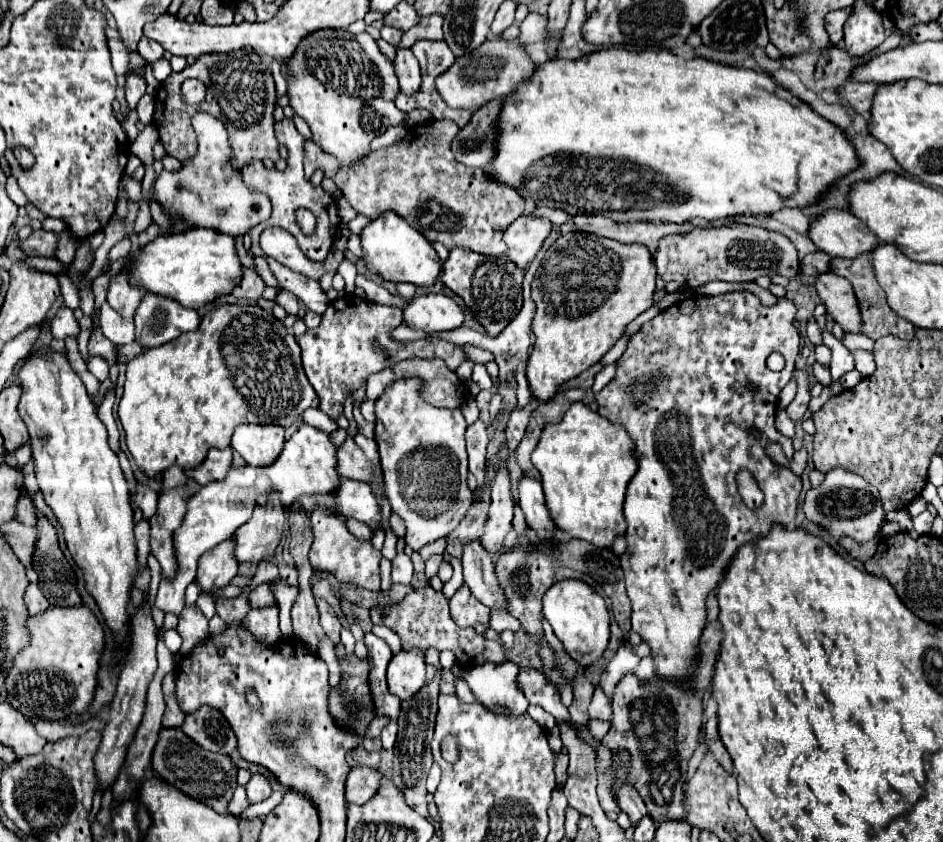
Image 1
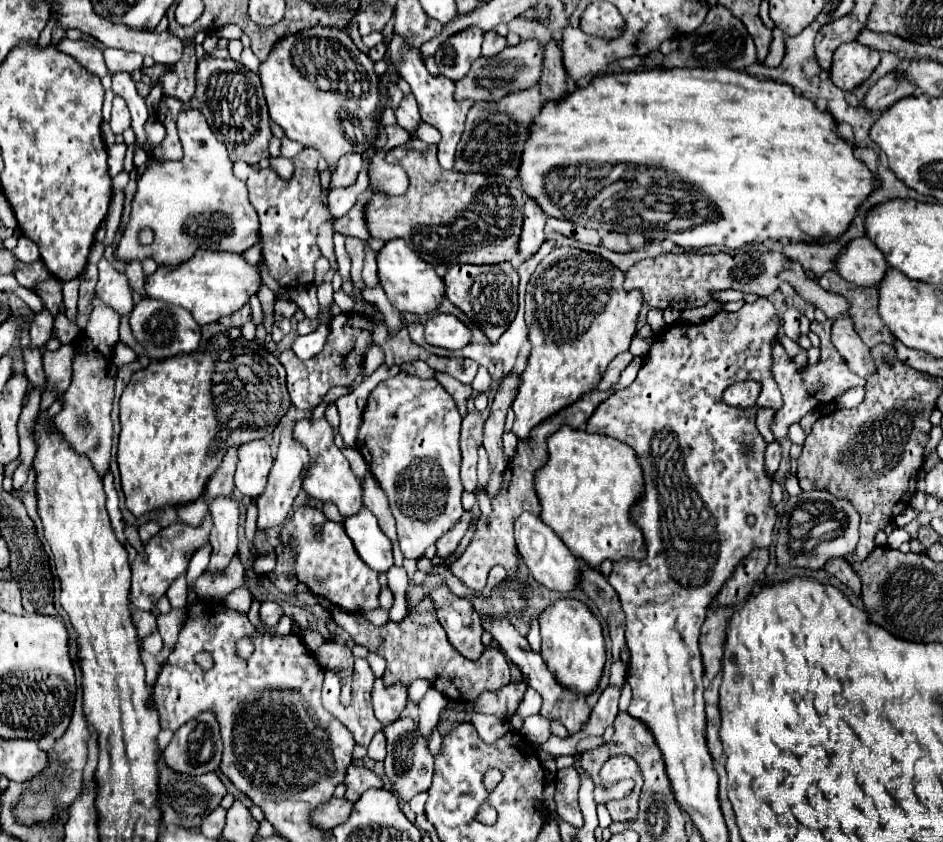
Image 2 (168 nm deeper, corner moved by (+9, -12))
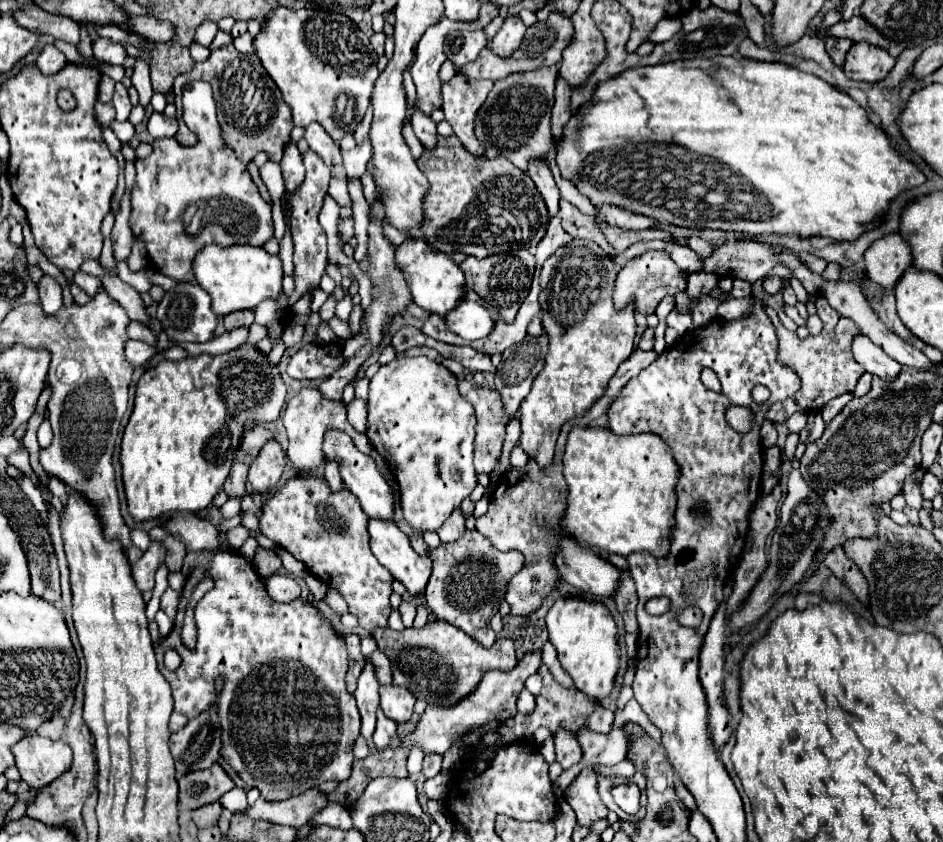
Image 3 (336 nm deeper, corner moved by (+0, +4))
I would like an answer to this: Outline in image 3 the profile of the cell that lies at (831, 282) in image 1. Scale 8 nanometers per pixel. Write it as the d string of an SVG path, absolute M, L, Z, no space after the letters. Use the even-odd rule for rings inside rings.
M860 334L856 342L852 342L852 352L856 362L862 364L866 372L882 378L884 382L894 380L902 370L902 366L896 360L892 360L880 346L872 344L872 340L868 340L868 336L864 334Z

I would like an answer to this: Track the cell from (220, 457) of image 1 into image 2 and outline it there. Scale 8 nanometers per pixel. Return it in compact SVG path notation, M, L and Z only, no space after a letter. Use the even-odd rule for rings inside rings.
M231 446L221 462L221 466L213 472L209 482L205 484L205 498L213 500L217 496L231 496L233 492L233 472L235 472L237 448Z

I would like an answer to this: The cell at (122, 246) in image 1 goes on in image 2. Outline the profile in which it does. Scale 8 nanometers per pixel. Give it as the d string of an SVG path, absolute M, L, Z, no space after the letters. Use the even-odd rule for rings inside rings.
M193 108L183 110L177 118L177 130L185 156L179 162L153 160L139 178L129 226L115 248L121 262L151 256L157 264L175 266L189 260L197 248L241 254L259 240L259 218L249 202L247 186L233 176L227 148L215 138L203 114ZM143 228L151 228L155 234L155 240L147 246L137 240Z

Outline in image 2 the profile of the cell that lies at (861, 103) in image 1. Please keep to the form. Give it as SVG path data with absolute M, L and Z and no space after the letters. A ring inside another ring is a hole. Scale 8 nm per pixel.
M887 74L887 76L883 76L883 78L879 78L879 82L875 82L871 88L869 88L869 92L867 92L867 96L865 96L865 108L869 110L869 112L873 112L873 114L877 114L879 110L883 112L883 110L887 110L891 104L895 104L897 100L901 100L901 98L907 98L907 96L911 96L911 94L915 94L915 86L913 84L909 84L909 82L905 82L905 80L895 80L895 74Z

